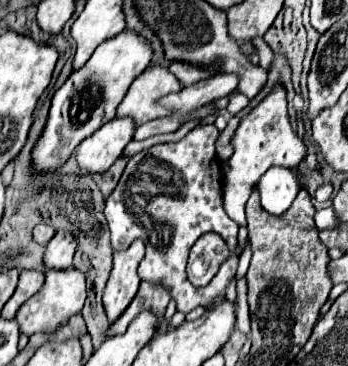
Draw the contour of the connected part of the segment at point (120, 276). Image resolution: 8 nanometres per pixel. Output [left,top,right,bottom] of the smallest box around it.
[103,240,145,322]

